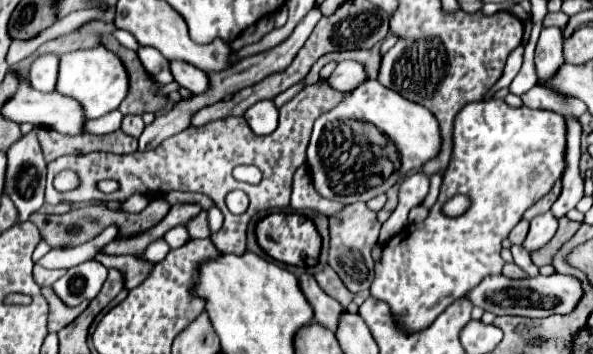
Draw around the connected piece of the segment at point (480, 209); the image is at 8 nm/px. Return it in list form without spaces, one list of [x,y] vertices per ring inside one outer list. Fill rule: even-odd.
[[[501,99],[467,103],[455,117],[453,127],[453,155],[451,163],[443,175],[443,185],[439,199],[429,209],[423,223],[411,223],[399,235],[395,235],[383,247],[383,259],[375,265],[375,279],[371,283],[371,297],[385,301],[391,309],[395,323],[405,333],[423,331],[431,325],[451,301],[457,301],[473,289],[485,275],[499,275],[505,261],[501,259],[501,241],[509,231],[521,221],[527,207],[531,207],[539,197],[551,191],[553,183],[561,179],[565,169],[566,129],[565,119],[559,113],[545,109],[519,107],[513,109]],[[453,195],[471,197],[471,209],[455,219],[441,213],[441,207]]]

